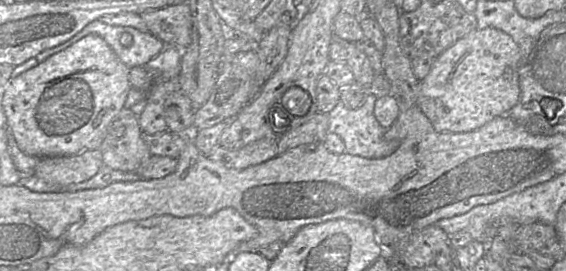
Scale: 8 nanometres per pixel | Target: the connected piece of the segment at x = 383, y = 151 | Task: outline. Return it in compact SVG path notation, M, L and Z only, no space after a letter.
M367 92L362 106L357 109L347 109L339 101L328 113L328 132L337 134L344 143L345 153L364 158L384 158L394 153L400 145L397 140L385 140L386 128L382 127L374 115L374 106L378 97Z

